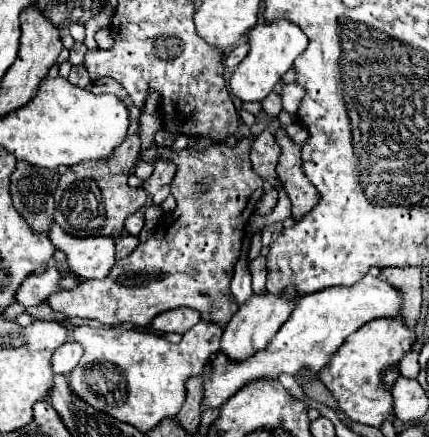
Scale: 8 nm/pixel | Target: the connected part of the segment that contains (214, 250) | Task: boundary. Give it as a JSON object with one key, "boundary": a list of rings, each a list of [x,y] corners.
{"boundary":[[[251,134],[243,138],[235,148],[229,148],[225,144],[213,144],[199,152],[187,148],[175,152],[171,146],[155,144],[157,156],[177,166],[175,178],[171,182],[171,194],[177,200],[177,208],[169,214],[163,214],[159,218],[155,234],[147,242],[139,244],[123,262],[117,262],[103,280],[85,280],[73,290],[63,290],[55,296],[49,296],[47,304],[67,316],[91,318],[107,326],[119,326],[123,322],[131,322],[135,326],[149,326],[149,322],[159,312],[179,306],[191,306],[201,314],[201,318],[225,326],[239,308],[229,292],[235,256],[239,256],[239,246],[245,236],[243,230],[247,226],[247,220],[255,212],[255,200],[259,200],[265,192],[265,182],[253,172],[249,160],[253,140],[255,136]]]}

